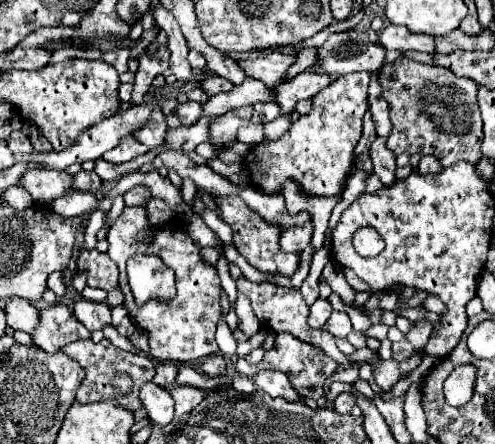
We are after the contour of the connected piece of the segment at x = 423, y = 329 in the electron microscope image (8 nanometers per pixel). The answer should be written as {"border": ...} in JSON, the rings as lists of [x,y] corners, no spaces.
{"border":[[[419,320],[419,322],[415,322],[413,328],[407,332],[407,340],[413,344],[415,350],[421,350],[421,348],[427,344],[431,332],[433,332],[433,322],[429,322],[429,320]]]}

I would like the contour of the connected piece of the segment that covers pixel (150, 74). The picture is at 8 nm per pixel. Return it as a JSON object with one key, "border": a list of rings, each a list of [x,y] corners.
{"border":[[[167,46],[161,48],[151,48],[149,56],[143,56],[139,62],[139,72],[135,74],[135,84],[133,84],[133,94],[131,102],[141,104],[143,98],[147,96],[151,82],[157,74],[163,74],[169,68],[169,50]]]}

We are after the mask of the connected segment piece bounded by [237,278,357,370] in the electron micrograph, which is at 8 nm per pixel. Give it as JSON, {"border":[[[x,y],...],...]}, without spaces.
{"border":[[[241,278],[241,280],[237,282],[237,290],[251,300],[253,312],[257,314],[259,322],[261,322],[265,328],[271,328],[273,332],[289,332],[289,334],[293,334],[295,338],[301,338],[301,340],[305,340],[305,342],[309,342],[309,344],[319,346],[327,356],[331,356],[333,360],[337,360],[339,368],[343,368],[343,370],[347,370],[347,368],[351,368],[351,366],[357,364],[355,360],[349,360],[349,358],[337,348],[333,334],[329,334],[327,330],[311,328],[311,326],[307,324],[309,306],[305,304],[305,300],[303,300],[301,294],[297,294],[297,292],[295,292],[295,294],[289,294],[289,292],[287,292],[285,288],[281,288],[281,286],[275,286],[275,284],[269,284],[269,282],[265,282],[265,284],[255,284],[255,282],[249,282],[249,280],[245,280],[245,278]]]}

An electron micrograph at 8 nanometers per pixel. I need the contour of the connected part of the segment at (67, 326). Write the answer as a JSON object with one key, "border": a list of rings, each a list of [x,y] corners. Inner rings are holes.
{"border":[[[59,304],[41,310],[41,322],[31,338],[45,352],[59,352],[71,342],[91,338],[91,332],[73,316],[67,306]]]}

